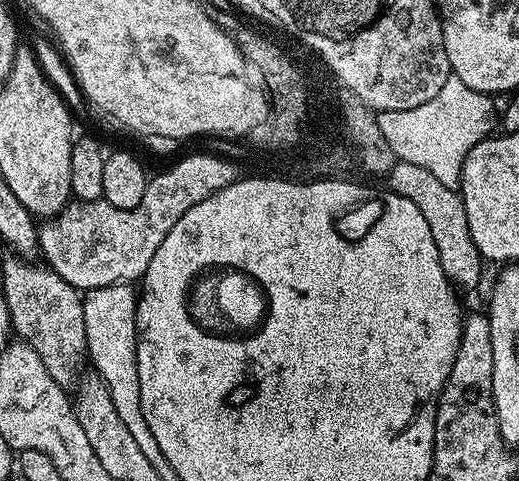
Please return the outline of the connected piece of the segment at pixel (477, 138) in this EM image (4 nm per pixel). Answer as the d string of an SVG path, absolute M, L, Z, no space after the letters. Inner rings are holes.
M452 75L428 103L405 111L378 112L377 121L398 160L420 165L446 187L457 189L469 151L494 132L493 101L490 94L475 91Z

